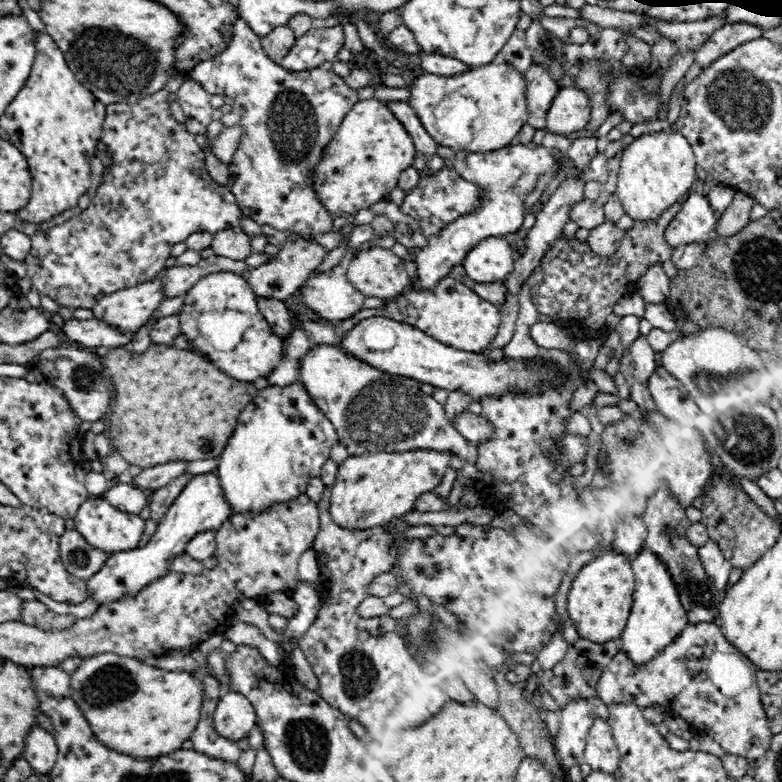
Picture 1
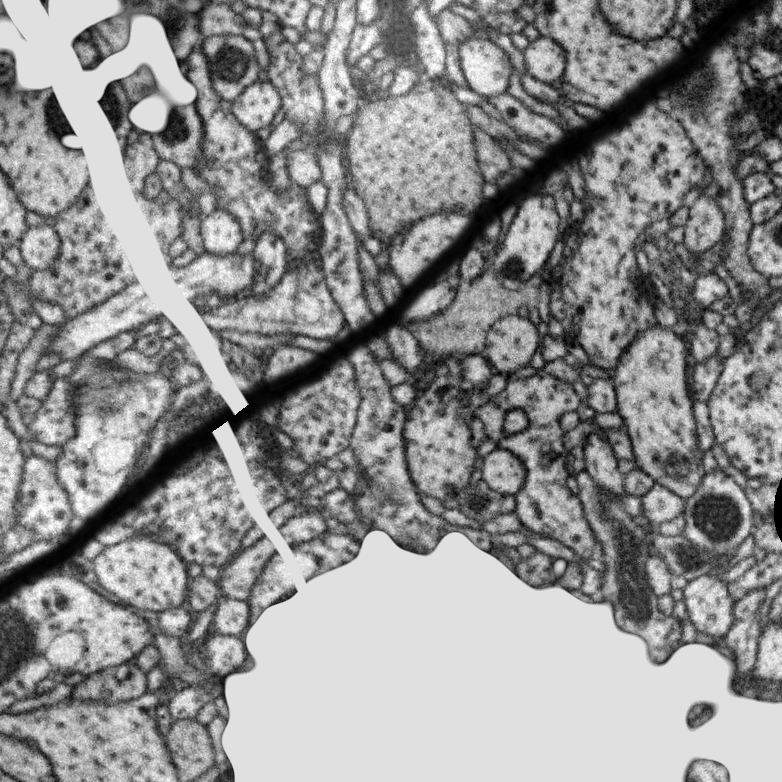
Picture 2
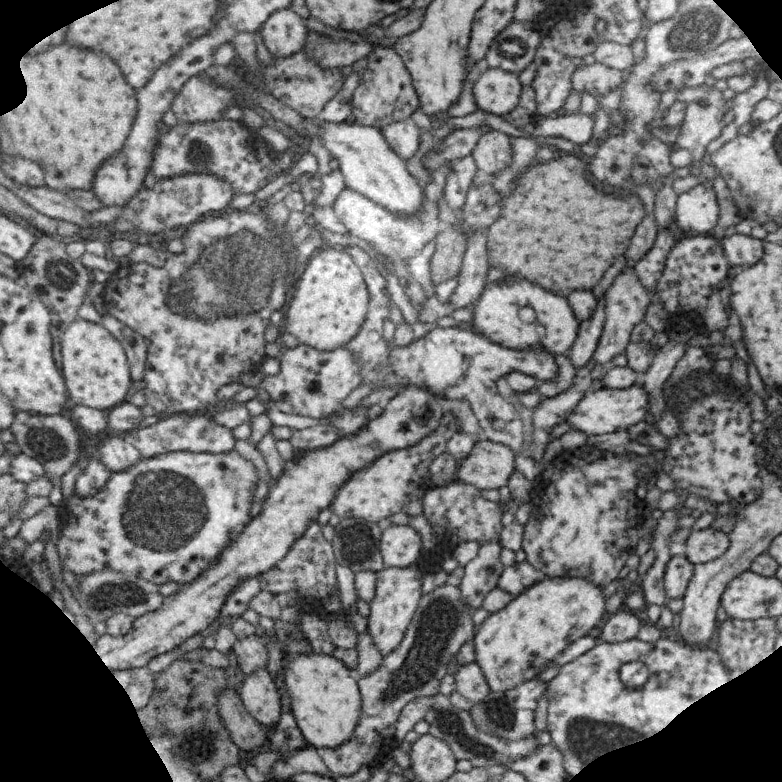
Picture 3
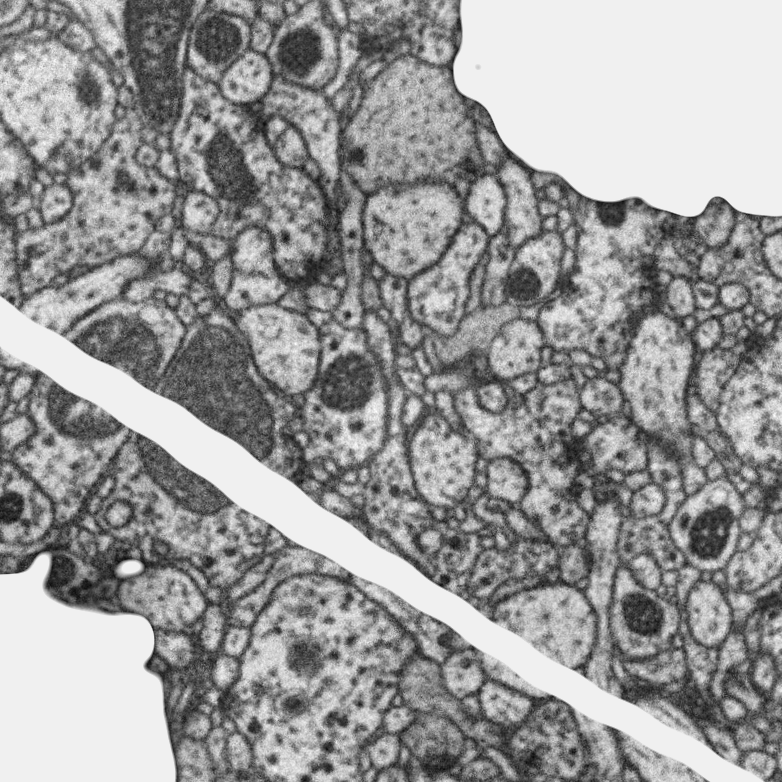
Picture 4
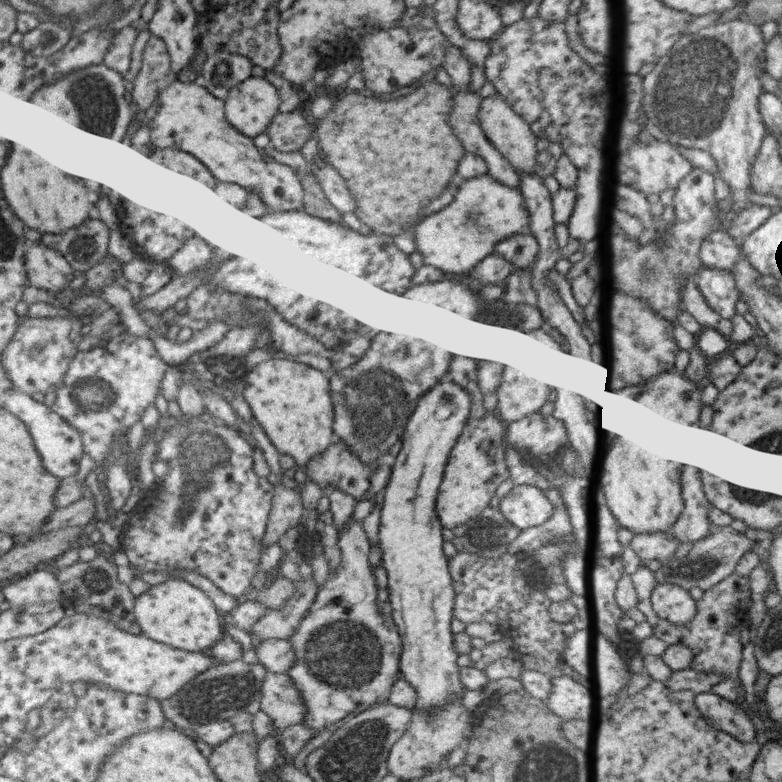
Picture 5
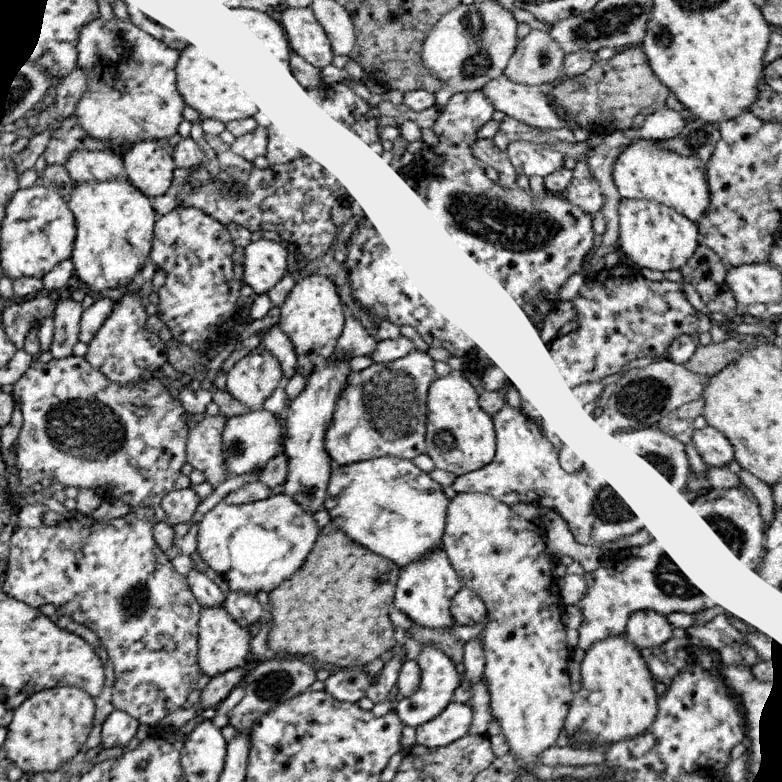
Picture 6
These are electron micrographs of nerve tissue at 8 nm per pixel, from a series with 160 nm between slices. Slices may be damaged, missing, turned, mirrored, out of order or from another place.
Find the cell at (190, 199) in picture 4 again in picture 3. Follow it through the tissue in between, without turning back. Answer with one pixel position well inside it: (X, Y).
(404, 139)

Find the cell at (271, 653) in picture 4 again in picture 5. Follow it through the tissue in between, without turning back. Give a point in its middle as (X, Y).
(349, 657)

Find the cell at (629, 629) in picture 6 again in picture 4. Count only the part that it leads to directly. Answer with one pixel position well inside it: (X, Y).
(57, 202)

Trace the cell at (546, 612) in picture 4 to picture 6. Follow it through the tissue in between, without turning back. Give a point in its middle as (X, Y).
(217, 79)

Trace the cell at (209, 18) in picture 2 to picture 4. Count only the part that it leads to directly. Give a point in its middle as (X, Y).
(229, 0)

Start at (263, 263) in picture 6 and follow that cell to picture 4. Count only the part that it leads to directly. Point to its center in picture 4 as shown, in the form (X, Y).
(506, 481)

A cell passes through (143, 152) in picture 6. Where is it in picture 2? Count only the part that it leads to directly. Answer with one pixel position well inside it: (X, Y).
(709, 606)

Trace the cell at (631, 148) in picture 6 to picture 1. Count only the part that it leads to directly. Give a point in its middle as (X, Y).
(657, 615)

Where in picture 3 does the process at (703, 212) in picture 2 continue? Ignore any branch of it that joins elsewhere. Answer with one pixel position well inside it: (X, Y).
(704, 544)

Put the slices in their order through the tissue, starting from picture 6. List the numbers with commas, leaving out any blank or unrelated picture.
6, 1, 5, 3, 2, 4

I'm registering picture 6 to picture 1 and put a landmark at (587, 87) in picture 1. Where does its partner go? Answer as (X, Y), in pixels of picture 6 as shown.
(127, 131)

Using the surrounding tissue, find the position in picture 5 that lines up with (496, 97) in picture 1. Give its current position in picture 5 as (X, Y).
(670, 507)

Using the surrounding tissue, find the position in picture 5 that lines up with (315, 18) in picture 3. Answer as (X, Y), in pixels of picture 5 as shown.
(53, 225)

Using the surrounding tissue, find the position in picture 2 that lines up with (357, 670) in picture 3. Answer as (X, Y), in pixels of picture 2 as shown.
(588, 589)

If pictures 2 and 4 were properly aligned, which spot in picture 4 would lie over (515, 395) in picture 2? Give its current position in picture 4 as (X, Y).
(520, 403)

